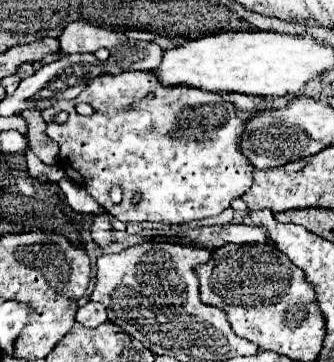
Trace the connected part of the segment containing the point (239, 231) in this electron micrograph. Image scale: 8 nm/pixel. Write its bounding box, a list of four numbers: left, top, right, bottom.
[220,224,266,244]

